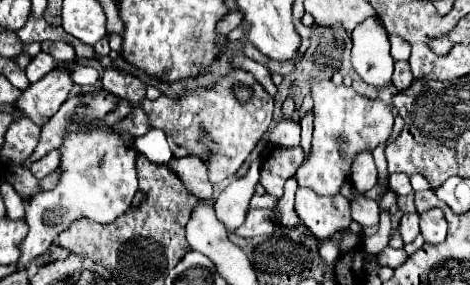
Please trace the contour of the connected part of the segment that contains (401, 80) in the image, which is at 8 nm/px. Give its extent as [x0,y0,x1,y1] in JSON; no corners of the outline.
[393,61,413,91]

